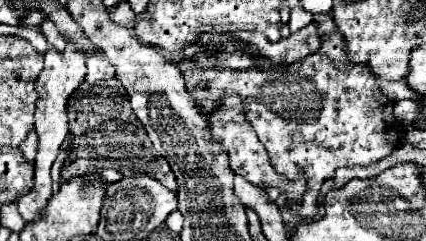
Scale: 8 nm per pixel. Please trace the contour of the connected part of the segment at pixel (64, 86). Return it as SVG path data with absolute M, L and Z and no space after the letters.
M67 43L67 49L63 53L59 53L57 49L49 49L45 53L45 69L41 71L41 75L37 77L37 83L35 83L37 93L39 93L37 111L35 111L35 131L39 135L39 149L37 149L37 159L35 159L35 187L27 195L19 197L19 201L17 201L17 209L25 221L33 221L35 217L39 217L39 213L47 205L47 199L51 197L49 171L51 171L51 165L59 153L59 147L61 147L65 135L69 133L67 101L77 91L81 81L85 79L85 73L87 73L85 59L87 59L87 53L77 51L71 43Z

